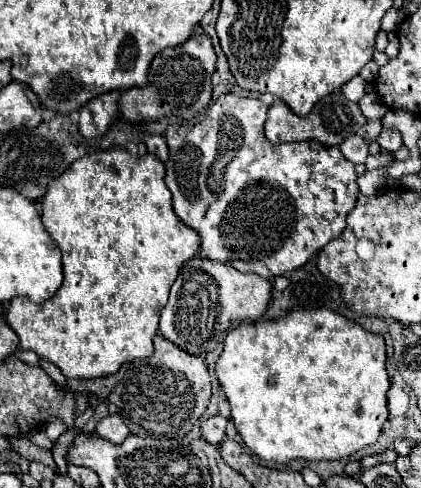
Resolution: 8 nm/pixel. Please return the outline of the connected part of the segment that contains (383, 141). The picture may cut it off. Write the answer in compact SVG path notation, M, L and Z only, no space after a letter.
M383 129L375 141L383 151L389 151L389 153L395 153L403 145L403 137L397 129Z

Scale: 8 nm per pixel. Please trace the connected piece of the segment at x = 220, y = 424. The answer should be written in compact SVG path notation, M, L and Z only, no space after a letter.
M221 415L203 419L203 421L201 421L203 439L205 439L207 443L211 443L211 445L219 445L219 443L225 439L225 425L227 425L227 419L221 417Z

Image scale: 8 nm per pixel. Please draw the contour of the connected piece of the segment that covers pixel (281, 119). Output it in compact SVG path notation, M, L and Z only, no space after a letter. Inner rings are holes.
M335 91L335 93L327 95L325 99L321 99L307 117L295 115L283 101L275 99L269 113L267 113L265 137L275 145L291 143L291 141L311 141L311 139L319 141L323 145L339 145L343 139L359 133L363 123L365 123L365 117L361 115L359 105L345 99L345 95L341 91Z

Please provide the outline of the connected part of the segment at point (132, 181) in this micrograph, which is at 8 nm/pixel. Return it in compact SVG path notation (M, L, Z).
M113 147L71 163L59 179L47 185L41 219L45 231L61 249L65 279L55 297L45 303L37 305L25 297L11 301L5 321L17 333L19 349L35 351L51 361L67 379L109 377L125 361L153 355L153 335L171 283L177 279L181 265L199 253L199 237L175 215L163 175L165 165L157 157L133 157L125 149Z

